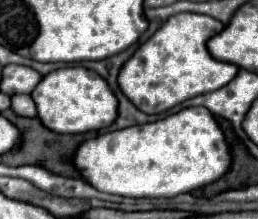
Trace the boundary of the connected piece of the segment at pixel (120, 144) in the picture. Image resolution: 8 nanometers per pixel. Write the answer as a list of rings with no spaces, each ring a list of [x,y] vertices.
[[[182,108],[156,122],[98,134],[74,152],[74,166],[84,182],[100,192],[132,198],[170,198],[204,188],[228,172],[230,160],[224,134],[206,108]]]

